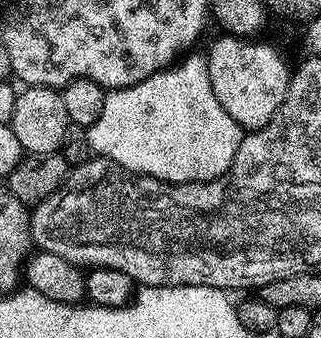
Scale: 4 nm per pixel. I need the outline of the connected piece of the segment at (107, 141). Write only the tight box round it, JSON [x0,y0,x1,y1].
[86,55,246,184]

